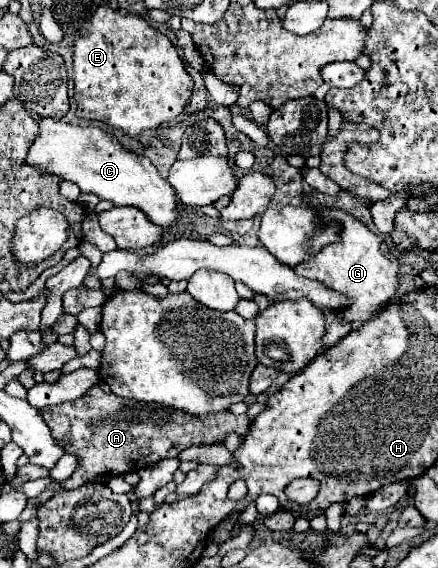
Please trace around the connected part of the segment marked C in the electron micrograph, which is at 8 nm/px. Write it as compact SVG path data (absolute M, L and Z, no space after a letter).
M41 119L39 129L41 133L25 159L27 165L73 181L81 191L95 193L99 199L107 199L113 205L137 207L151 223L165 229L177 223L179 211L175 189L157 173L147 157L125 151L113 133L101 131L99 127L75 127L55 119Z

